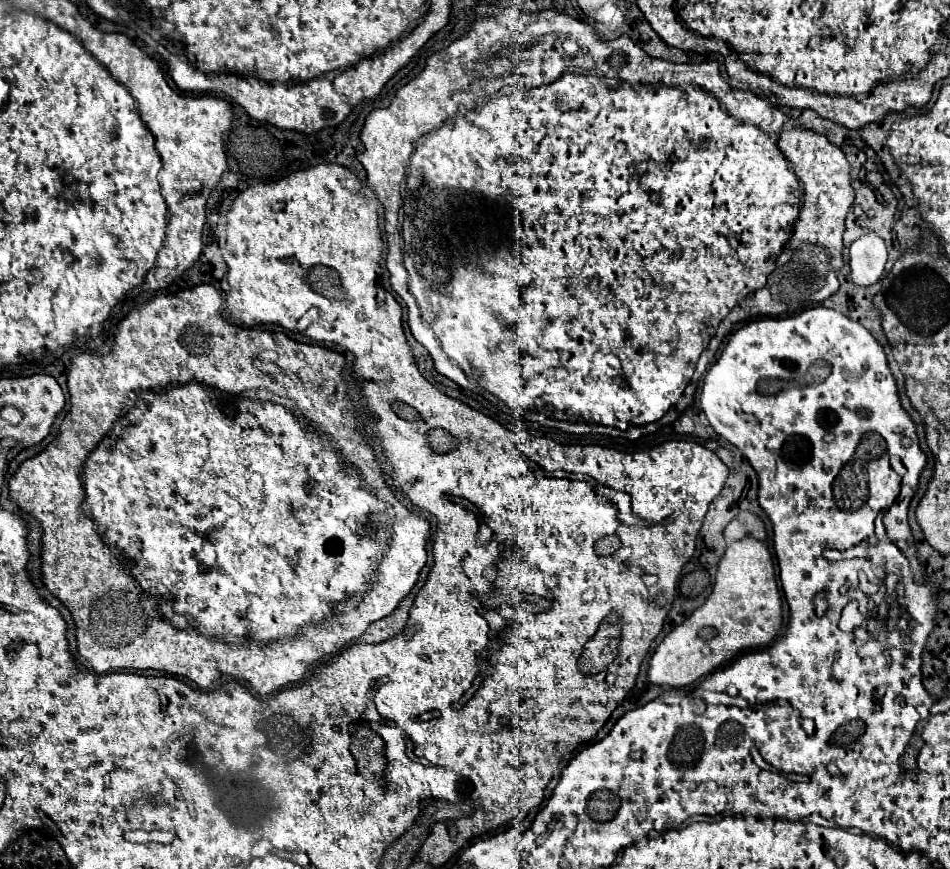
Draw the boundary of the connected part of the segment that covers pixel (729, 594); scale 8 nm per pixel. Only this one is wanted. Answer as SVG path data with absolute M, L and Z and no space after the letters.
M753 537L731 541L719 561L711 595L655 649L649 661L649 681L669 687L693 685L725 661L735 659L743 649L771 643L781 625L783 607L769 549Z

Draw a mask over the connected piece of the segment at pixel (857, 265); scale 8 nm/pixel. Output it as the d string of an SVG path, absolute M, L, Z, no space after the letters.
M867 233L851 245L849 279L857 287L869 287L879 281L887 263L887 249L877 233Z

